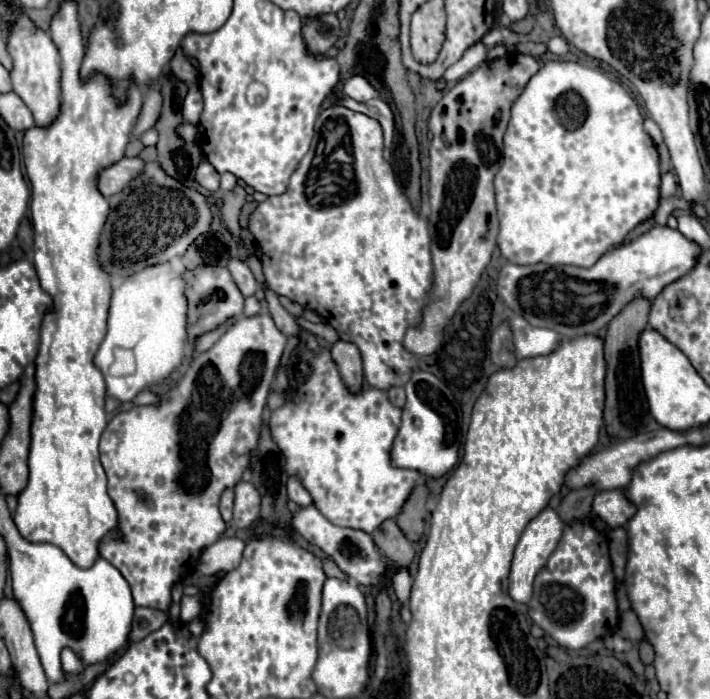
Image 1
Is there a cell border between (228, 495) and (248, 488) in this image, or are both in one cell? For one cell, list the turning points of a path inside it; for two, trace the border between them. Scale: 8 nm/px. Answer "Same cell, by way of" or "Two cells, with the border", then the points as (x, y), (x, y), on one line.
Two cells, with the border (232, 525), (233, 506), (235, 499), (235, 493), (233, 488)

